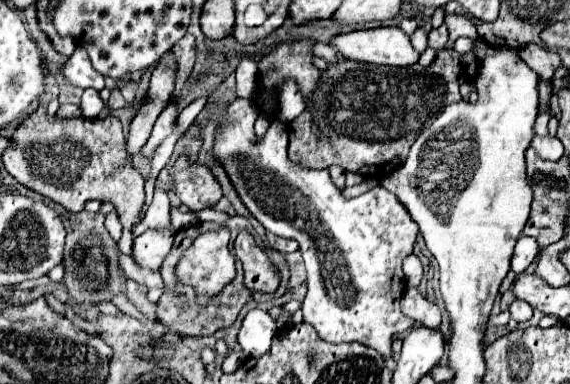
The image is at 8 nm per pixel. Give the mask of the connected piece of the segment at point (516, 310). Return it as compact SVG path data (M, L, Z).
M515 299L515 301L511 303L511 307L509 307L509 313L511 313L511 317L513 317L515 321L523 323L523 321L529 321L529 319L531 319L533 309L531 309L529 303L525 303L525 301L521 301L521 299Z

